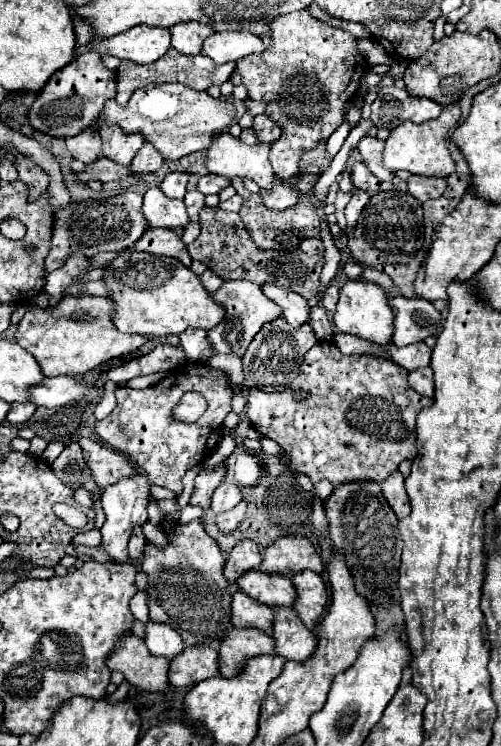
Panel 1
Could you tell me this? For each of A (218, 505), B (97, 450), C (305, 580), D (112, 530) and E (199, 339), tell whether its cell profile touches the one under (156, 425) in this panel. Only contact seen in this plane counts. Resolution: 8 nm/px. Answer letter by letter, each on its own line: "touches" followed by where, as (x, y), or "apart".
A: apart
B: touches (108, 445)
C: apart
D: touches (146, 475)
E: touches (196, 361)

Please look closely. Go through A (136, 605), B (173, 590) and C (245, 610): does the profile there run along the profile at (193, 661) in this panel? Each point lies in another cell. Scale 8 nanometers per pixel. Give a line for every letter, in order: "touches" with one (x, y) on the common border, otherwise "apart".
A: apart
B: touches (202, 644)
C: apart

